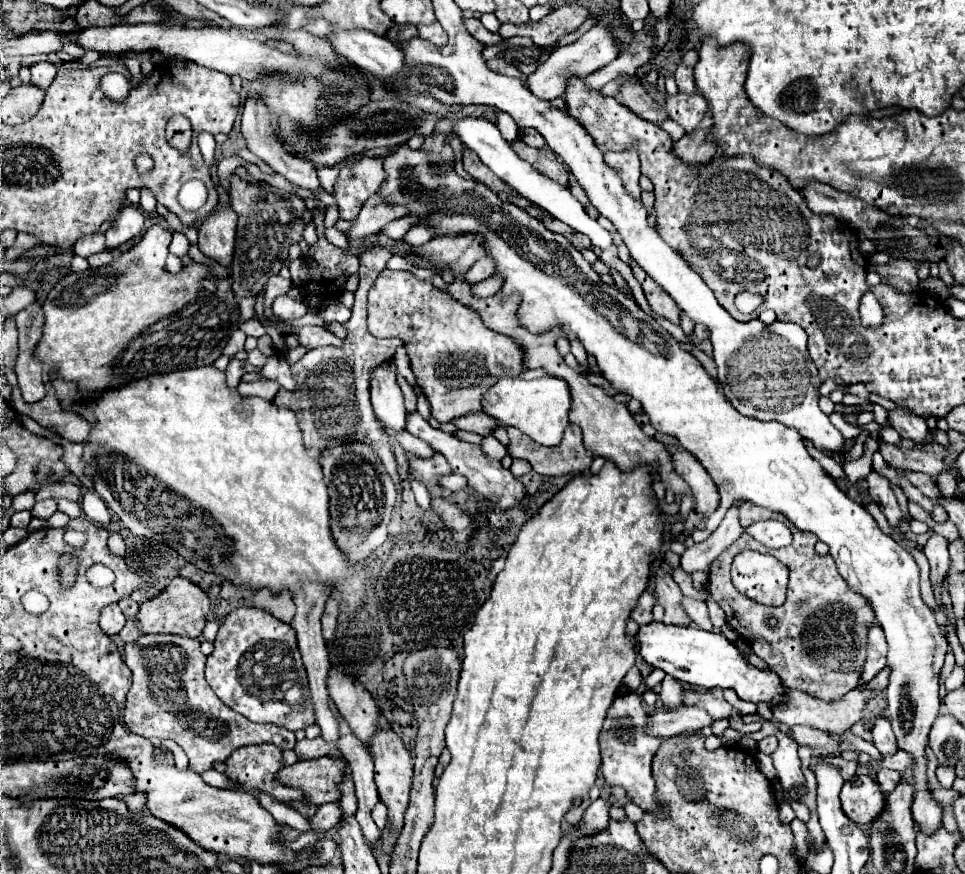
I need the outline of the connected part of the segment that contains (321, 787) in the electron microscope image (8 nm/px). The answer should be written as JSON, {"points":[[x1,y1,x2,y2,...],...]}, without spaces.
{"points":[[314,758,314,760,300,760,292,766,284,766,280,772,282,784,290,788,304,788,308,794,308,802,326,804,340,800,340,780,346,772,346,762,340,758]]}

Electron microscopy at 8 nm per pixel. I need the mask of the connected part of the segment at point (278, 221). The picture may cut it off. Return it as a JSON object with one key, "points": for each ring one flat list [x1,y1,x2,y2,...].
{"points":[[244,178,230,180,230,206,238,214,236,248,232,260,232,278,236,296,258,296,270,276,278,274,286,260,286,244,302,238,302,212,304,200,284,190,272,188,270,184,252,184]]}

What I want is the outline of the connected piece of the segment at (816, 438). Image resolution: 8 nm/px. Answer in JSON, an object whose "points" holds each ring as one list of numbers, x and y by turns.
{"points":[[458,8,458,24,456,22,448,22,446,24,446,32,448,32,448,44,446,46,435,46,429,41,423,40,416,36,410,38,410,40,396,40,396,44,400,46,400,50,404,52,404,72,402,72,402,86,406,90,410,90,414,96,418,94,428,94,432,96,434,100,442,102,442,104,448,104,448,106,454,106,454,108,460,108,460,106,468,106,468,104,486,104,486,106,496,106,498,110,510,114,516,124,520,128,526,128,526,126,532,126,536,128,546,144,550,146,550,150,554,154,558,154,570,168,570,172,574,174,576,182,584,188,586,196,590,198,592,206,604,216,608,218,618,234,622,236,624,244,628,246,630,250,630,256,674,298,674,302,684,310,684,314,688,314,692,320,696,322,702,322,710,328,710,340,714,344,714,362,718,366,718,382,720,386,724,388,724,394,726,398,730,400,730,404,744,416,752,416,756,420,762,420,762,422,768,422,768,420,776,420,776,422,782,422,786,426,792,426,796,428,804,438,808,438,820,452,838,452,838,454,844,454,846,448,844,448,844,436,840,434,840,430,836,430,836,426,832,426,830,418,820,410,818,406,818,388,822,384,822,380,818,378,818,370,816,366,812,364,812,358,808,354,808,336,806,332,798,326,798,324,790,324,790,322,774,322,770,326,762,324,760,320,750,320,750,322,738,322,734,320,720,304,718,300,714,298,714,292,704,284,704,280,684,262,684,258,672,250,658,234,656,230,656,224,650,222,650,214,648,210,644,208,644,204,640,200,636,200,634,196,630,196,624,188,624,182,622,178,618,176,618,172,614,168,610,168,604,160,604,152,596,146,594,138,588,134,588,130,574,118,570,116,568,112,562,112,560,108,556,108,552,102,548,100,540,100,538,96,534,96,522,80,518,78,508,78,508,76,502,76,502,74,496,74,488,68,486,60,482,58,482,50,484,50,484,44,478,42,466,28,464,28,464,16,462,16,462,10]]}

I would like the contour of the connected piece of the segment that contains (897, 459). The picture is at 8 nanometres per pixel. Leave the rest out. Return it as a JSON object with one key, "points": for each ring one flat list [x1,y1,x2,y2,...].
{"points":[[880,440,880,454,884,460,896,470,914,470,926,472,936,478,940,472,946,470,944,464,944,446,932,444,918,444,912,440,902,440,900,444,886,444]]}

